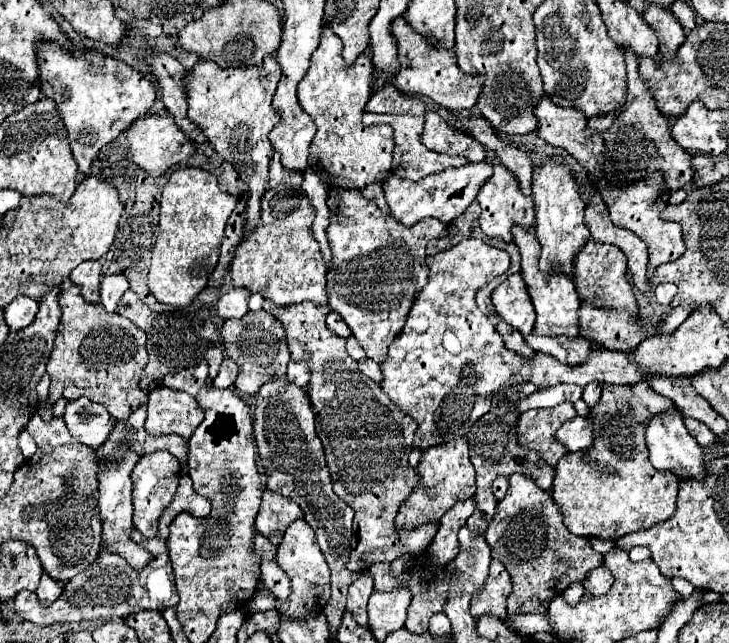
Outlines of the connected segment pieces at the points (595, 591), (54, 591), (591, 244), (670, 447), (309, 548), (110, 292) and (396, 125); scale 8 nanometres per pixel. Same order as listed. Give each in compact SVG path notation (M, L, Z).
M601 565L585 577L583 585L585 585L585 593L589 593L589 595L605 595L609 591L609 587L613 585L613 575L605 565Z
M41 575L41 583L37 587L37 597L43 605L51 605L63 591L63 583L57 583L57 579L53 579L51 575Z
M589 239L585 247L575 255L573 261L573 281L577 285L577 293L583 301L595 301L597 305L627 309L631 315L637 315L635 295L631 291L631 283L627 281L627 259L621 249L615 245L605 245Z
M677 409L649 419L645 439L647 439L647 449L649 449L649 461L655 469L673 471L679 479L705 479L703 451L695 443L695 439L687 433L683 425L683 417Z
M297 519L287 527L285 537L277 549L275 561L291 579L291 591L293 591L289 601L277 601L277 611L281 611L289 617L303 617L309 613L321 613L321 609L325 607L329 593L331 593L329 567L325 563L325 557L321 555L321 549L317 547L313 529L305 523L305 519Z
M105 275L101 279L101 305L105 311L113 313L121 295L129 289L129 281L123 275Z
M365 113L363 115L365 125L377 125L377 123L387 123L393 127L395 133L395 149L393 149L393 173L399 175L401 179L411 179L419 181L431 173L439 173L447 167L461 167L467 163L465 157L455 157L455 155L441 155L429 151L421 141L419 135L423 131L425 117L423 115L377 115L377 113Z

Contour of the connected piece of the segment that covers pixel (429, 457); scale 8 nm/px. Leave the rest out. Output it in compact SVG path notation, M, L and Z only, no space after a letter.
M467 437L453 439L449 443L433 445L423 451L421 461L417 465L417 473L421 477L419 487L407 497L403 507L397 513L397 527L413 529L421 523L429 523L441 519L445 511L449 511L455 503L471 499L475 495L475 471L469 459L469 443Z

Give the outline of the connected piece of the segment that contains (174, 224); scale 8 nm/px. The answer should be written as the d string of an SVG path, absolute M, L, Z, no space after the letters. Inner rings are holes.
M177 169L161 193L159 237L153 247L149 289L159 303L187 307L205 289L219 257L223 229L237 197L219 189L217 177L203 169Z

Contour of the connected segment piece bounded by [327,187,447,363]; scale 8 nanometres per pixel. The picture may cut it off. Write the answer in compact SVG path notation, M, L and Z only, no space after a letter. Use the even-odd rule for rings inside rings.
M331 187L327 205L331 209L327 237L333 253L333 267L327 271L329 307L345 319L353 335L359 333L357 341L367 357L383 363L417 293L427 285L425 245L433 237L445 237L447 225L439 219L421 219L421 223L405 227L393 215L375 207L375 201L349 189Z

